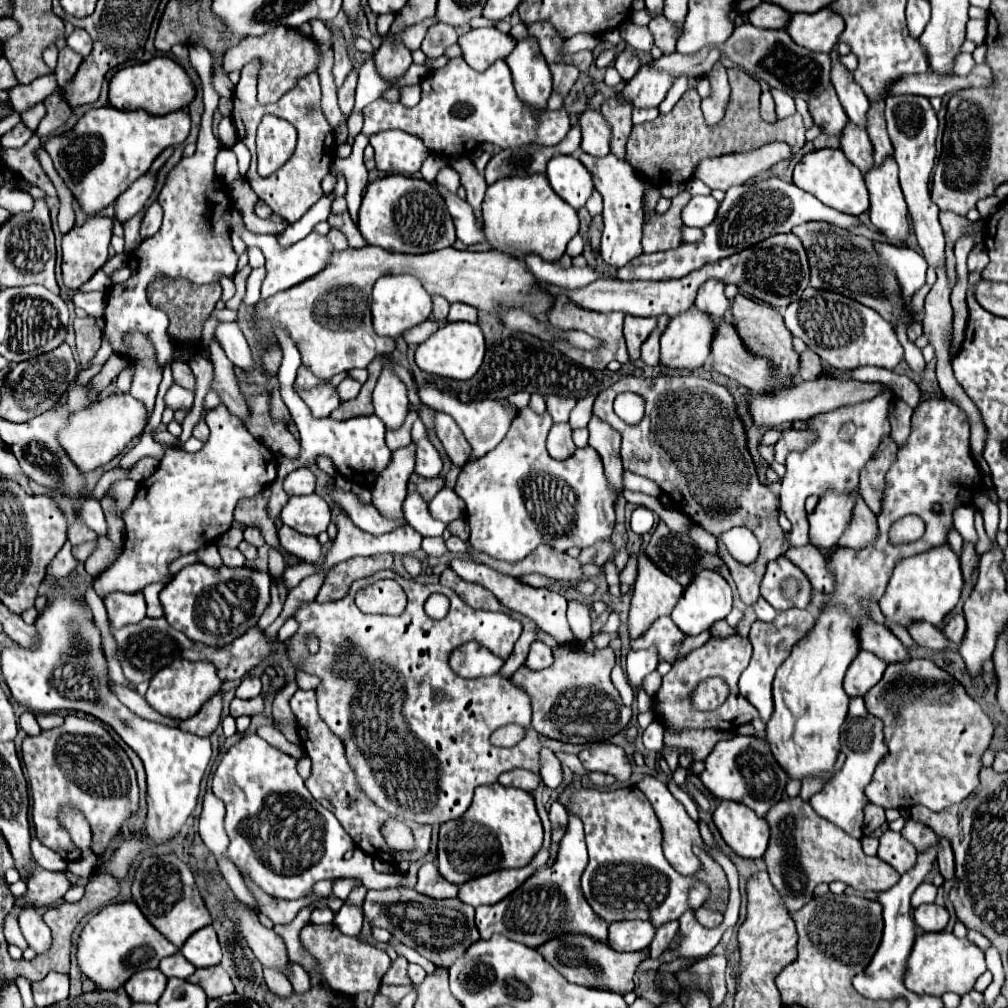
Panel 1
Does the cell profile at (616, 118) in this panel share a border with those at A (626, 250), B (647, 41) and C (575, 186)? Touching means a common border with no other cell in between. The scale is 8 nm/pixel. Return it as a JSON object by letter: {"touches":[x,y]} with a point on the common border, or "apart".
{"A":{"touches":[616,156]},"B":"apart","C":"apart"}

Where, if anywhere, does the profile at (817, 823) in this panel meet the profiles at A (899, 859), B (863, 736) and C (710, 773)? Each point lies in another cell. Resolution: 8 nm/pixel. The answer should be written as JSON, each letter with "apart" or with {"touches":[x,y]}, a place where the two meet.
{"A":{"touches":[889,864]},"B":{"touches":[830,822]},"C":{"touches":[773,805]}}

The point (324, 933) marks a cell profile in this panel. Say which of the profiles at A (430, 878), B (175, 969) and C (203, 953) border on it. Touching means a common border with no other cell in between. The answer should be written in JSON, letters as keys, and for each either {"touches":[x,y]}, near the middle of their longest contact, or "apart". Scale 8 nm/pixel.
{"A":"apart","B":"apart","C":"apart"}

